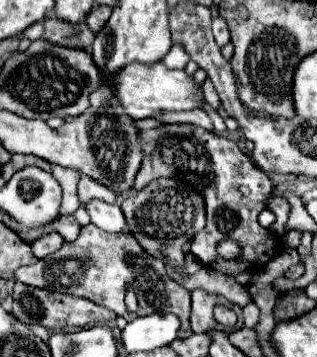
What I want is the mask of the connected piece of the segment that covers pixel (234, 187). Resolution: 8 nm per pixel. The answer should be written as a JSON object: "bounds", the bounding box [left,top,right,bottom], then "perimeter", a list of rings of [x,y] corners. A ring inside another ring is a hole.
{"bounds":[133,125,285,277],"perimeter":[[[161,125],[151,131],[141,131],[139,139],[143,139],[145,159],[133,185],[135,191],[143,189],[151,179],[173,177],[191,183],[201,195],[205,195],[207,225],[191,241],[191,253],[203,267],[235,277],[245,271],[259,271],[273,257],[285,251],[281,237],[271,235],[271,231],[261,227],[257,221],[265,201],[271,197],[273,183],[267,173],[255,169],[251,159],[241,153],[235,141],[217,137],[197,125]],[[225,237],[233,237],[243,243],[243,257],[239,263],[229,263],[217,255],[217,243]]]}

